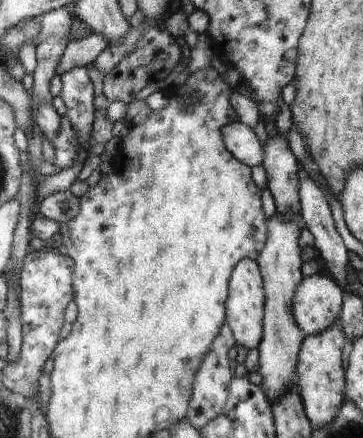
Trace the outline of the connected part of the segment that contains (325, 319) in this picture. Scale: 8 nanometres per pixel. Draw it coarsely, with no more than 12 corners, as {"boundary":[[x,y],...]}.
{"boundary":[[332,277],[304,278],[294,297],[306,336],[340,321],[344,291]]}

